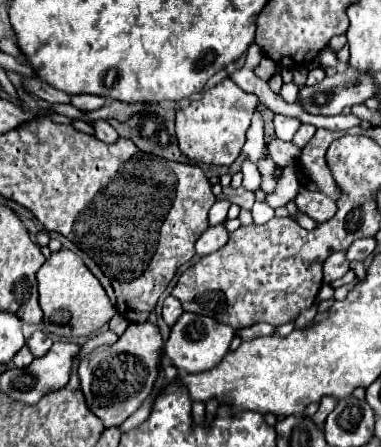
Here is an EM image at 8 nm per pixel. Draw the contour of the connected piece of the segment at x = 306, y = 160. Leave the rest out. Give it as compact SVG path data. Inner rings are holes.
M317 129L313 139L303 147L301 157L299 157L299 167L305 169L309 181L317 185L321 193L337 201L341 197L341 189L335 185L335 179L325 163L325 153L327 147L331 145L333 139L339 139L341 135L355 135L355 129L347 129L345 133L339 131L329 131L329 129Z

